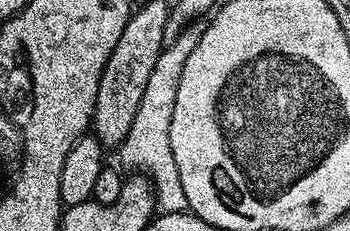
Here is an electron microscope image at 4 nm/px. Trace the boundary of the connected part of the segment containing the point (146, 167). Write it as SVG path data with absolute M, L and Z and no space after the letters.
M198 18L188 24L177 36L177 40L166 43L153 64L145 92L141 95L141 104L137 107L137 116L129 127L129 136L117 147L117 154L125 165L139 176L146 176L155 192L155 205L162 213L181 214L187 210L185 188L181 188L181 176L177 172L177 160L173 160L173 144L169 144L169 128L173 124L173 104L177 104L177 87L181 84L181 72L189 60L193 48L201 44L208 19Z

